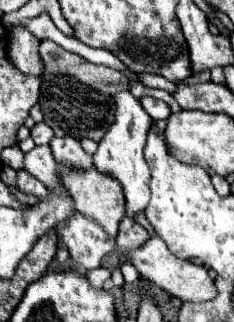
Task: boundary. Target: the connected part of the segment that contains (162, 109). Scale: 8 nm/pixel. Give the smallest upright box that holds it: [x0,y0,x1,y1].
[142,98,172,120]

